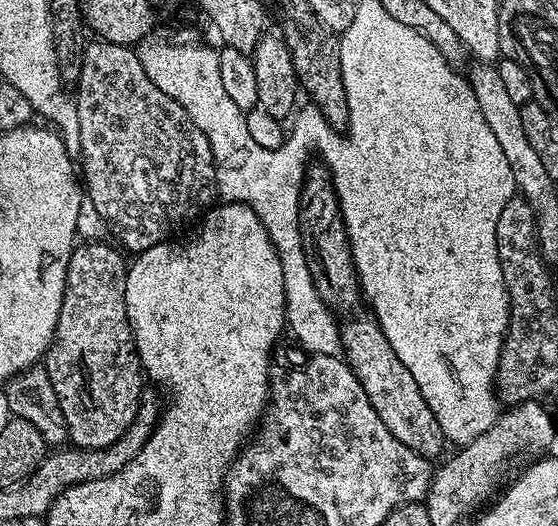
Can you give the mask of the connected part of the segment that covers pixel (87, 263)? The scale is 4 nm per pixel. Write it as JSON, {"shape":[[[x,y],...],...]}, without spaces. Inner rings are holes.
{"shape":[[[81,242],[74,247],[67,266],[59,322],[43,357],[43,367],[51,378],[51,386],[55,386],[59,406],[69,427],[69,440],[78,448],[109,448],[113,445],[131,426],[143,399],[143,369],[125,305],[127,260],[116,247],[113,249],[107,243]]]}

